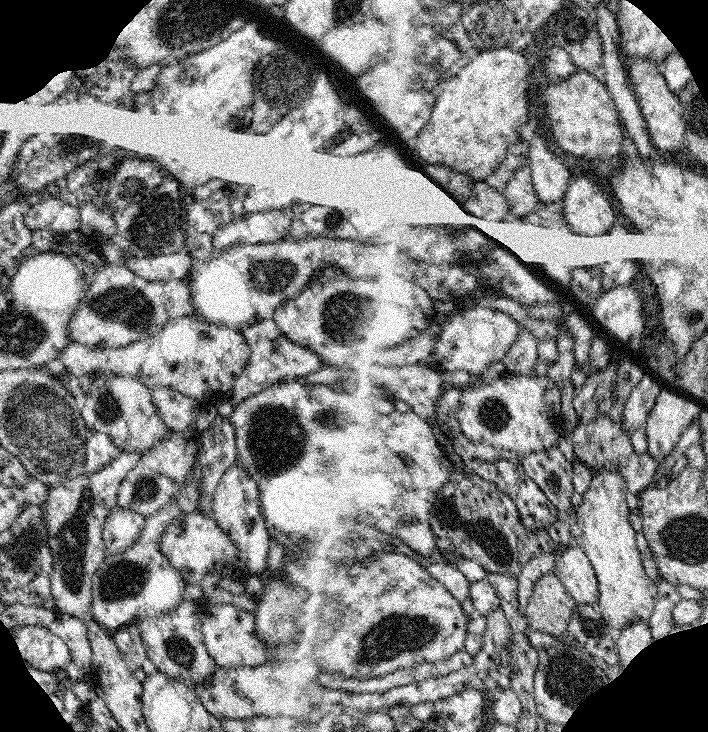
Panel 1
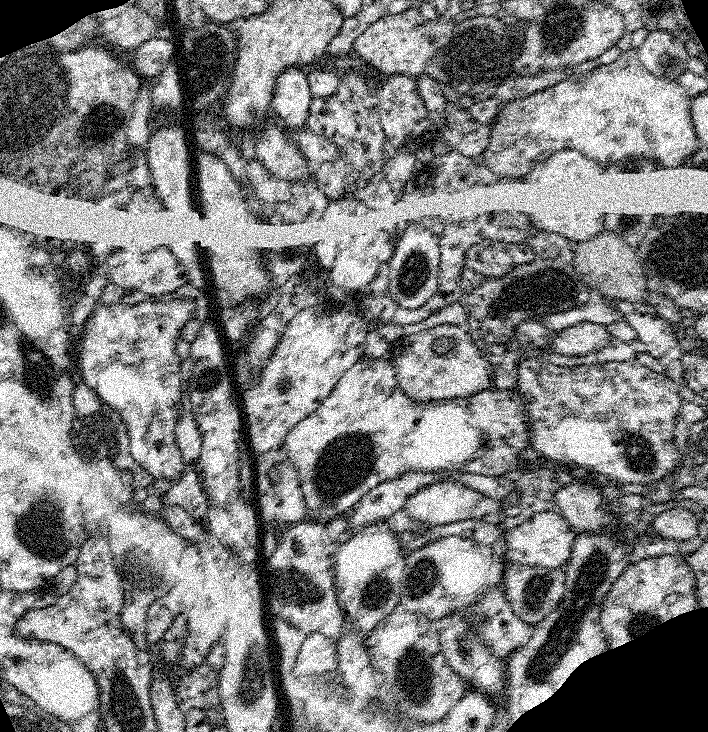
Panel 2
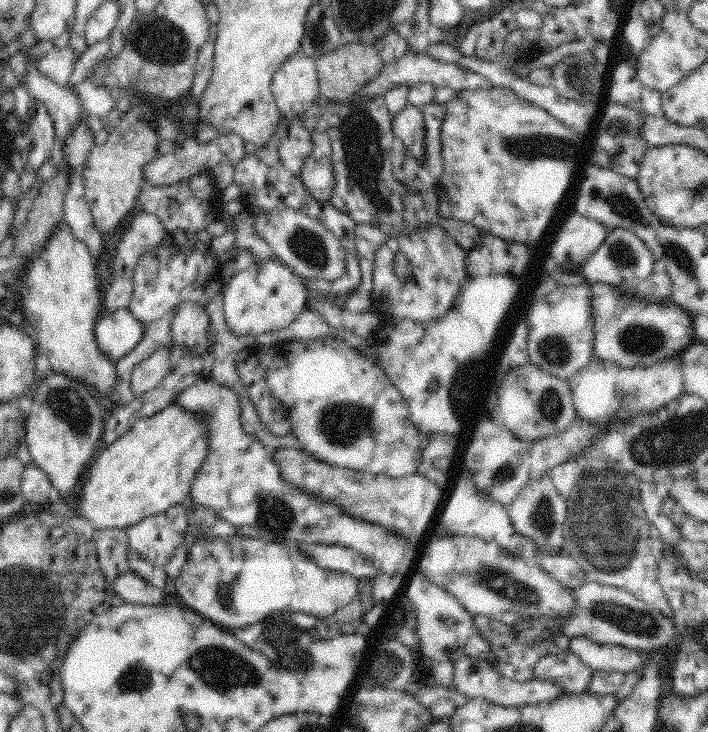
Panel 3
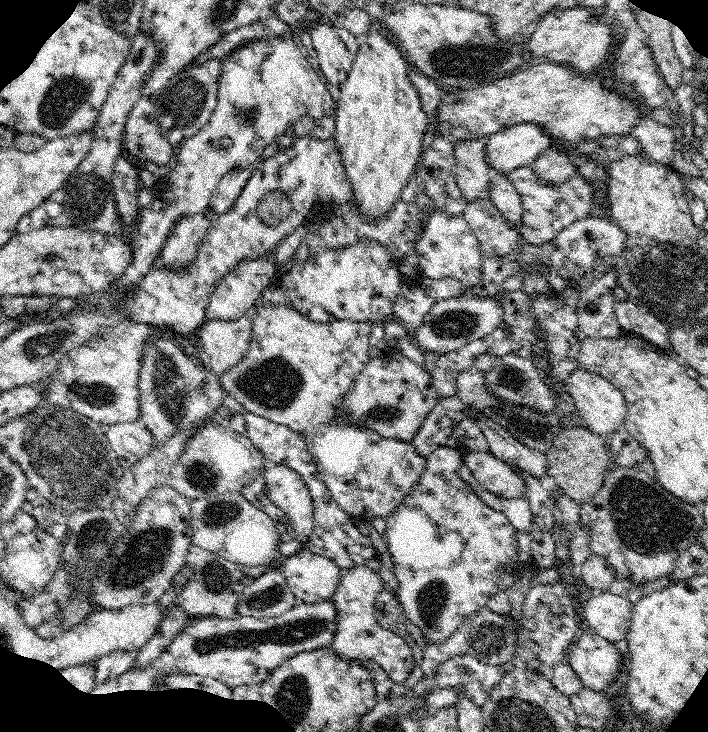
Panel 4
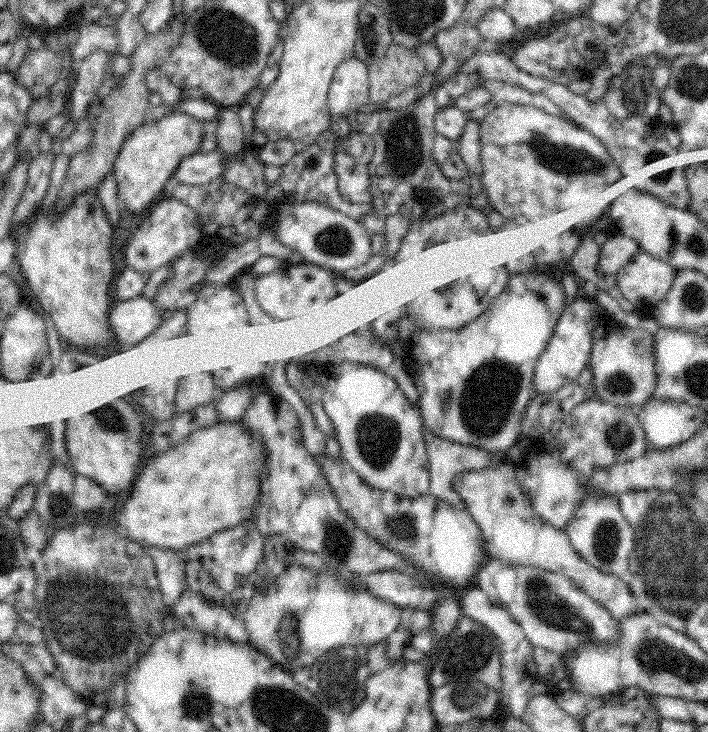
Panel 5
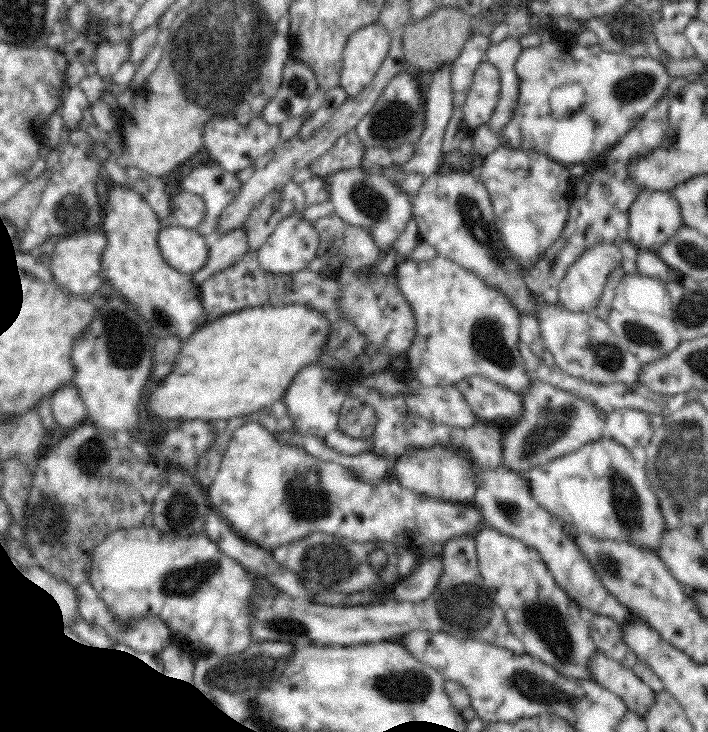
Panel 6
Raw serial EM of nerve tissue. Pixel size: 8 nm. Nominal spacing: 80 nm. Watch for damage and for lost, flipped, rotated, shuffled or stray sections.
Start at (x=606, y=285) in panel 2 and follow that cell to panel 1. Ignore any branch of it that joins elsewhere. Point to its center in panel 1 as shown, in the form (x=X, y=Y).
(x=552, y=603)

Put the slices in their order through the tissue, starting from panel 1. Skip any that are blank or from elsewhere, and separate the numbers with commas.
1, 5, 3, 2, 4, 6

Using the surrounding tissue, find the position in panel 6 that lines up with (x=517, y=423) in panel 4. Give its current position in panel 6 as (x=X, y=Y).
(x=423, y=95)

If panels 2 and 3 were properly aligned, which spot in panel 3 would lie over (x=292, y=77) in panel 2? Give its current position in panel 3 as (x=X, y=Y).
(x=111, y=326)

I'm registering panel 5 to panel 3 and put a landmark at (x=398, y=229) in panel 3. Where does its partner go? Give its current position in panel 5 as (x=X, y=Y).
(x=429, y=217)

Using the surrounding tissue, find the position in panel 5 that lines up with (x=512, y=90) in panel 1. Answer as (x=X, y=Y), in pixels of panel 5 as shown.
(x=135, y=496)

